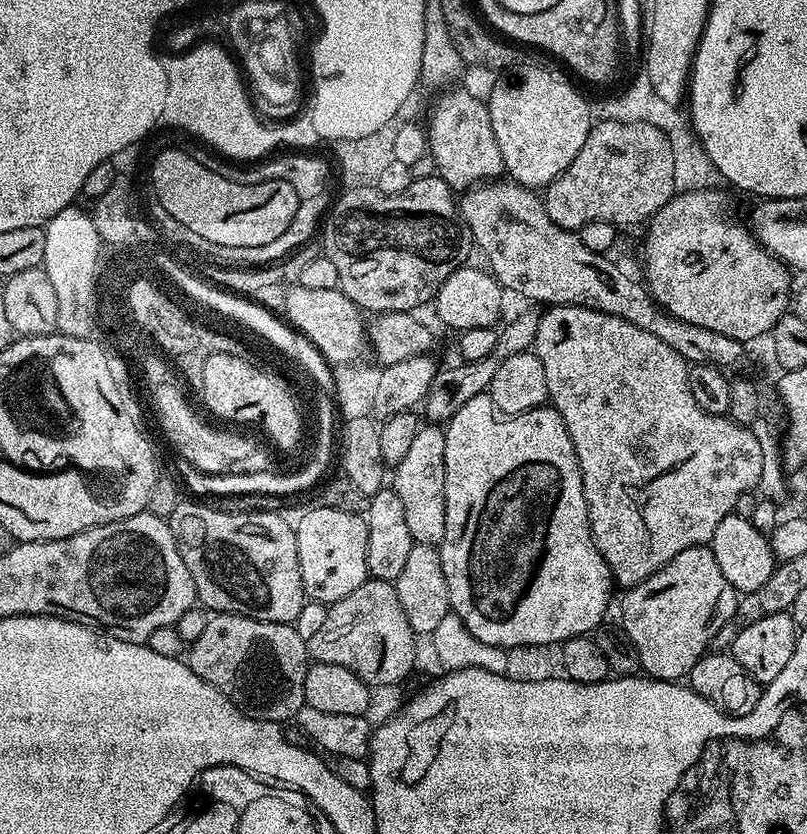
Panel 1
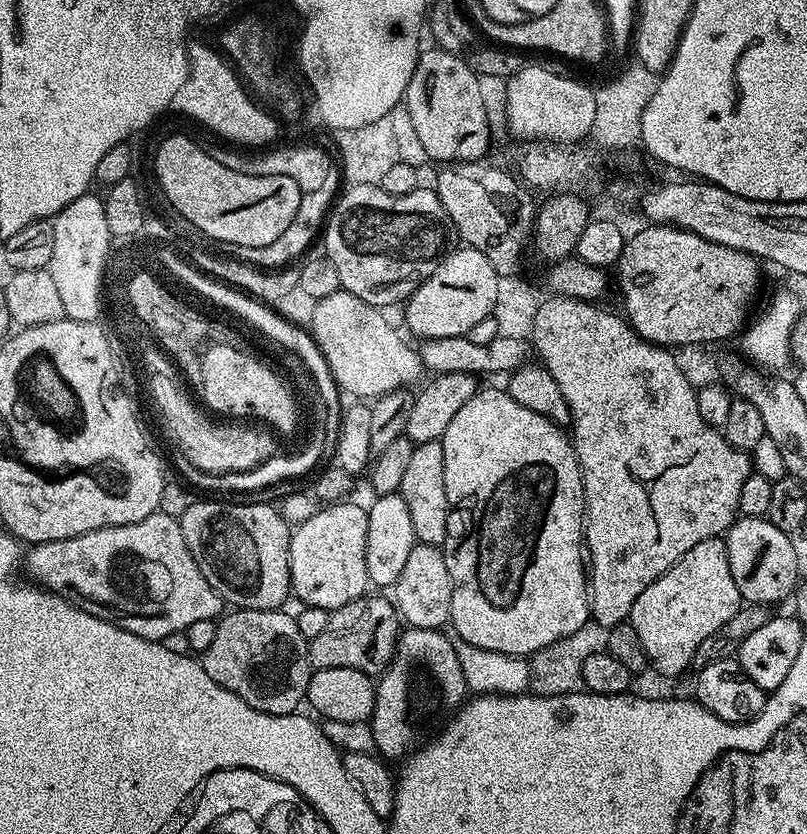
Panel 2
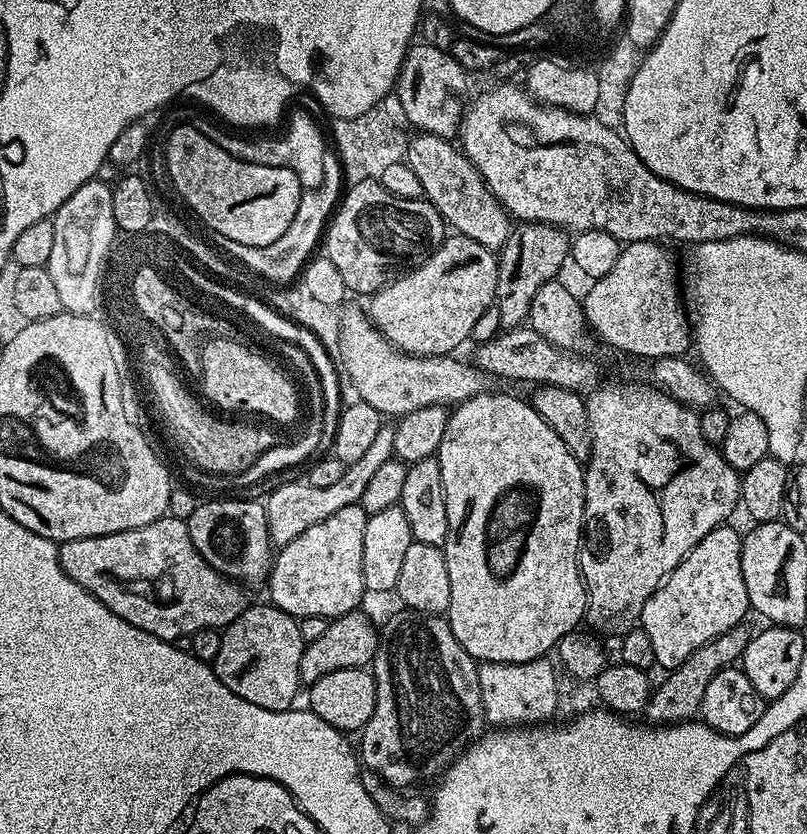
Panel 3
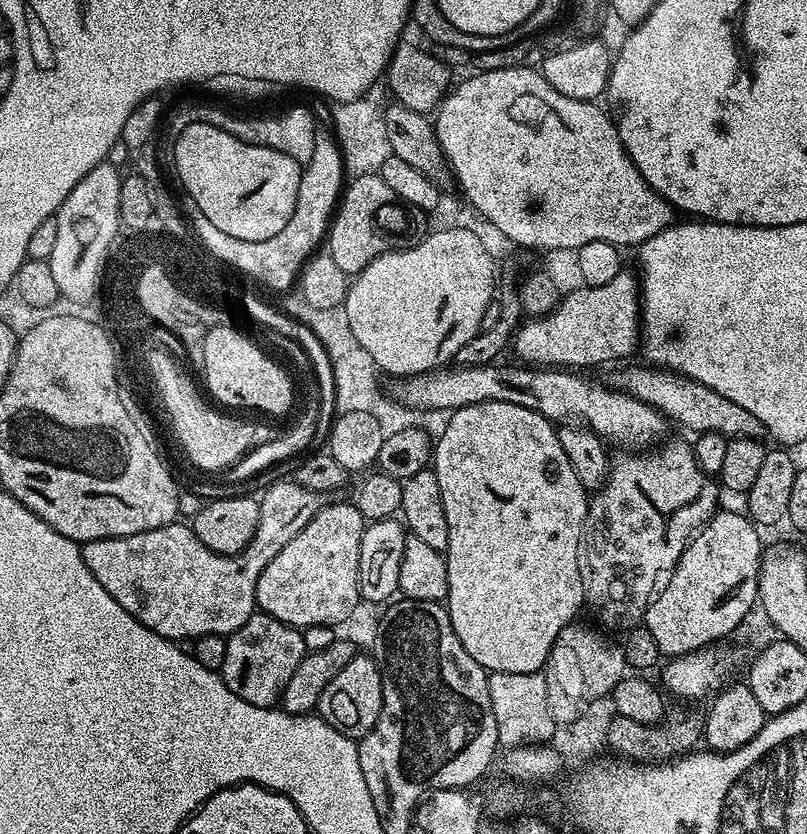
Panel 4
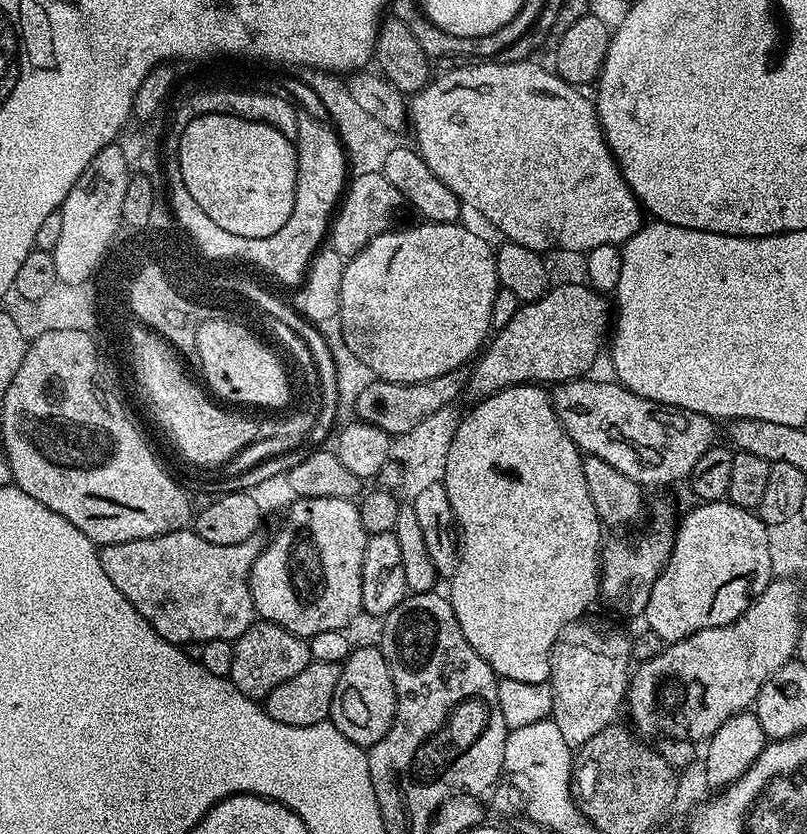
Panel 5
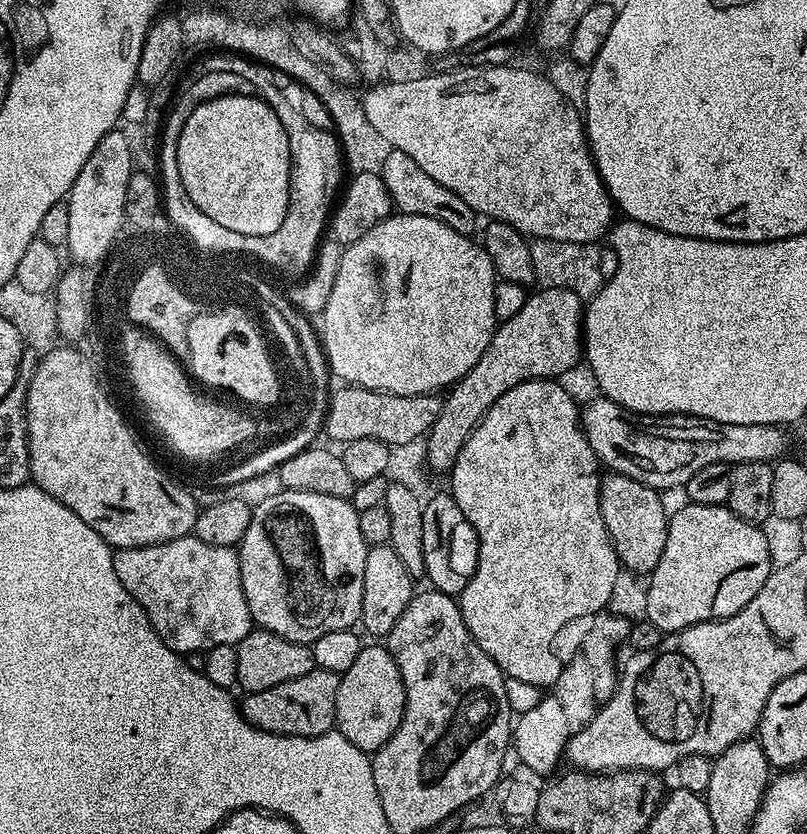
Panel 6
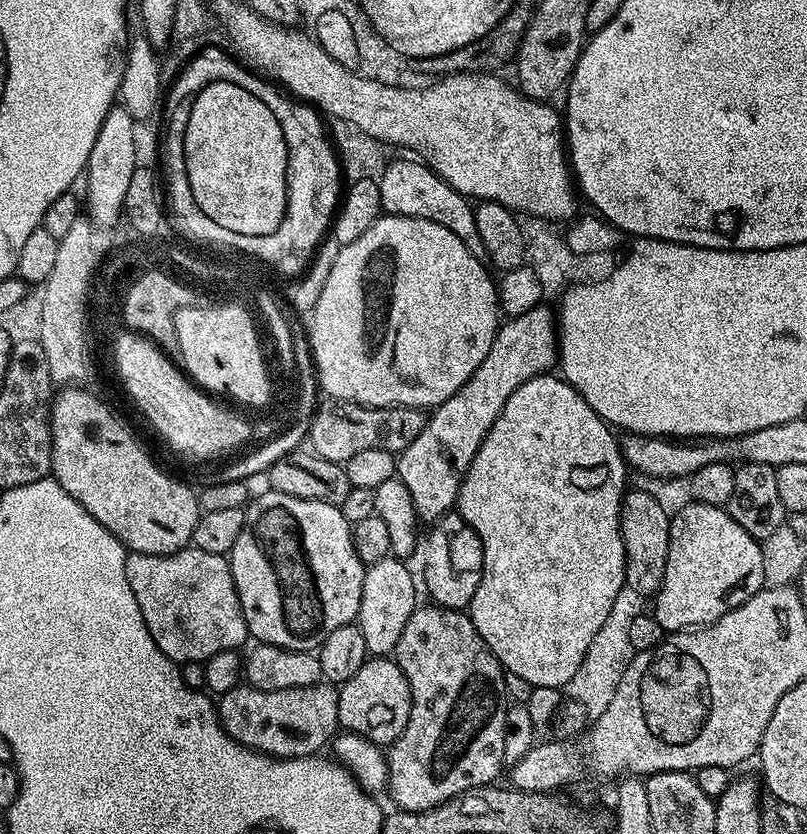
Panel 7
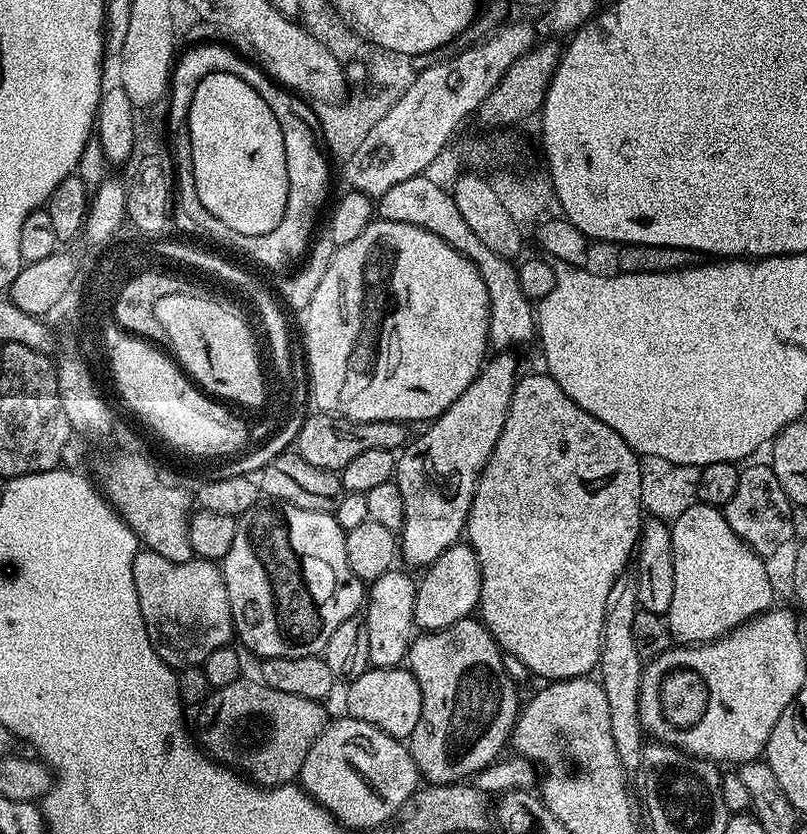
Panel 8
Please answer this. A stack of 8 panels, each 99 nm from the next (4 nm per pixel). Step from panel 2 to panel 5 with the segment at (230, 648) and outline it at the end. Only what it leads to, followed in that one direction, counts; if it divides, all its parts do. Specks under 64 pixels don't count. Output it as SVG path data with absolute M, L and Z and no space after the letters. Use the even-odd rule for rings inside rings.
M260 620L250 625L233 643L234 666L230 677L233 686L242 690L244 696L254 701L263 701L265 696L274 690L274 686L282 686L294 674L306 670L313 659L308 649L308 640L296 636L282 626L272 624L268 620Z

